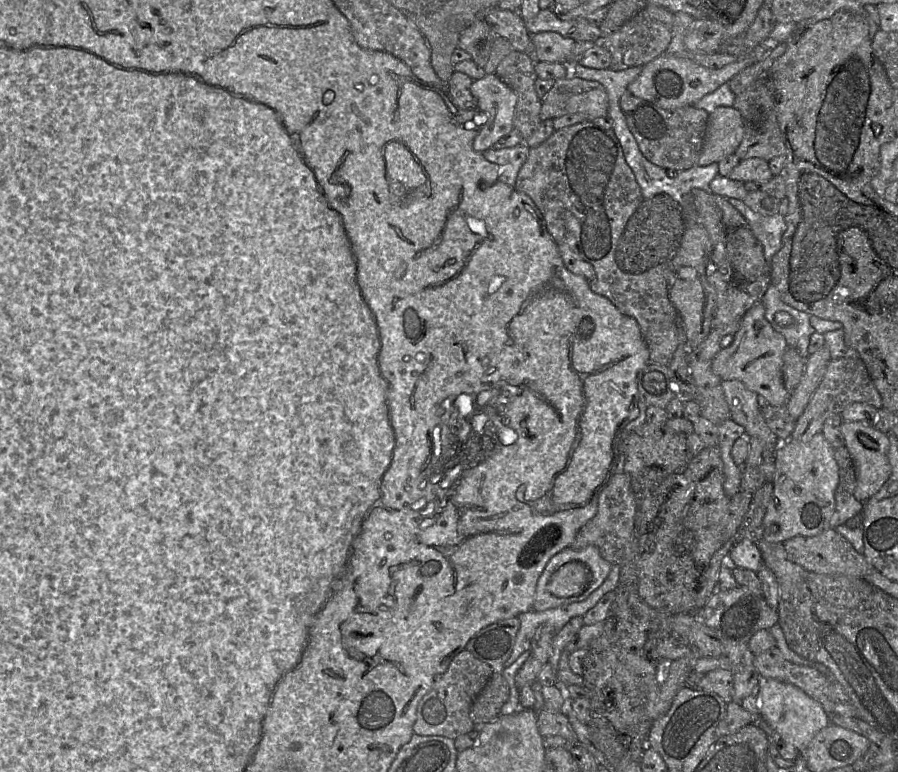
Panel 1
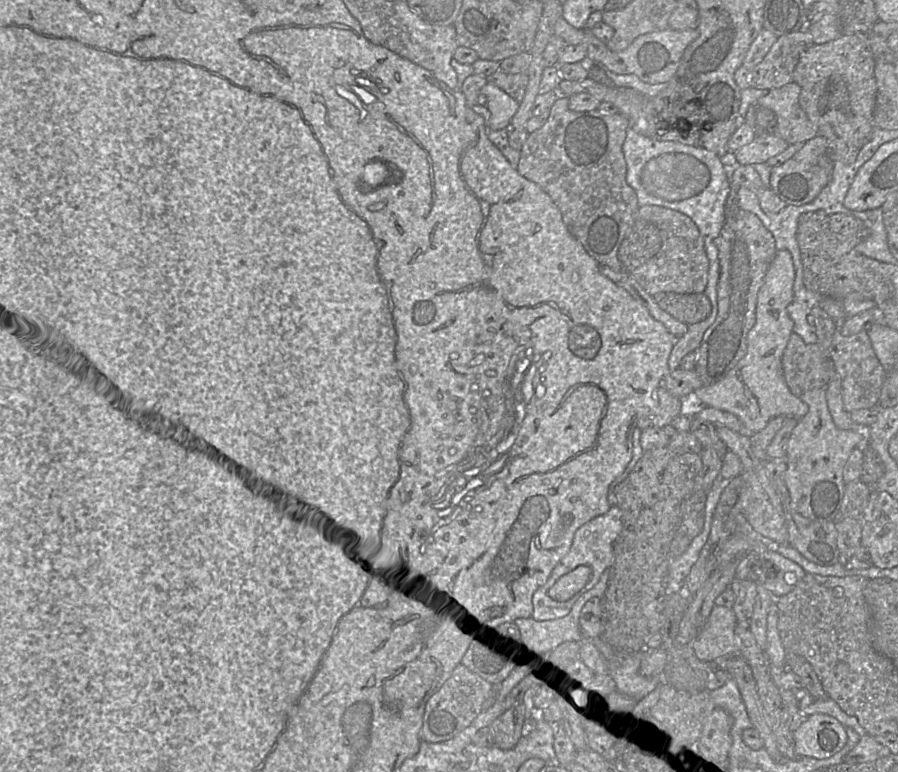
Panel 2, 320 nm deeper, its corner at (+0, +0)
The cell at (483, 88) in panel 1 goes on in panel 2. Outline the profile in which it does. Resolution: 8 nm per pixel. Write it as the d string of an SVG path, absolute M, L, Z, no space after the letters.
M488 81L481 88L480 93L486 97L487 101L484 105L490 111L488 131L505 129L520 104L498 86Z

